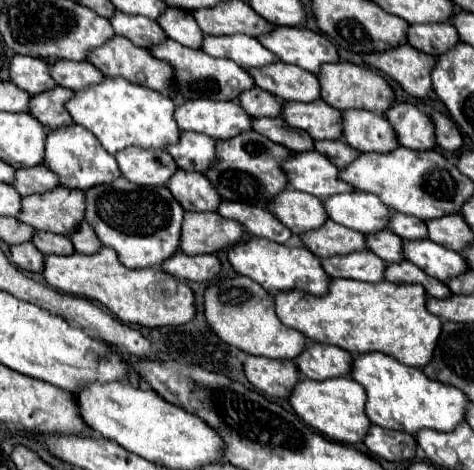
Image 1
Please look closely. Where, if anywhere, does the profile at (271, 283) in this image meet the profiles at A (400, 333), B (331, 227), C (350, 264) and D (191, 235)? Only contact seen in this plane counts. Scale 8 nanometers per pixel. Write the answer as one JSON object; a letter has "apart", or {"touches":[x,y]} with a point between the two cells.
{"A":{"touches":[306,291]},"B":{"touches":[311,252]},"C":{"touches":[323,269]},"D":{"touches":[233,244]}}

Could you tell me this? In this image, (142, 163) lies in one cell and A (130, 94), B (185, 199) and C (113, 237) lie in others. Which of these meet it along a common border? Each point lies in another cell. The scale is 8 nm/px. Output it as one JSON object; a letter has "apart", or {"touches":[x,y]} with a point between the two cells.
{"A":{"touches":[139,147]},"B":{"touches":[171,176]},"C":{"touches":[140,184]}}

